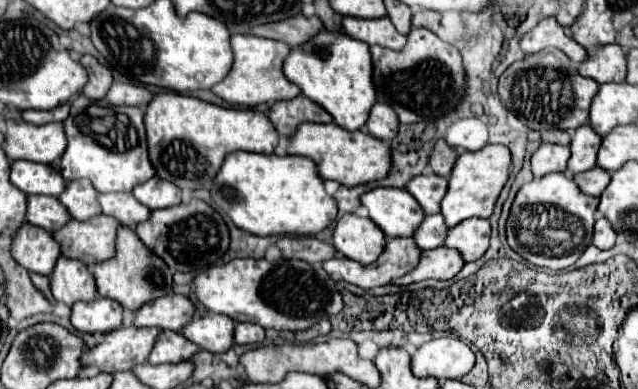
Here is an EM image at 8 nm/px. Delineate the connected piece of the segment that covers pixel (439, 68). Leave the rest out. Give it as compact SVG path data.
M412 27L410 35L408 35L408 43L402 51L384 49L378 45L370 47L370 51L372 51L372 59L374 59L374 85L378 91L378 101L390 105L398 113L400 123L410 125L410 123L420 123L420 121L436 121L436 119L448 115L448 111L452 107L458 107L460 101L464 99L466 75L464 75L462 55L456 47L442 41L432 31Z

